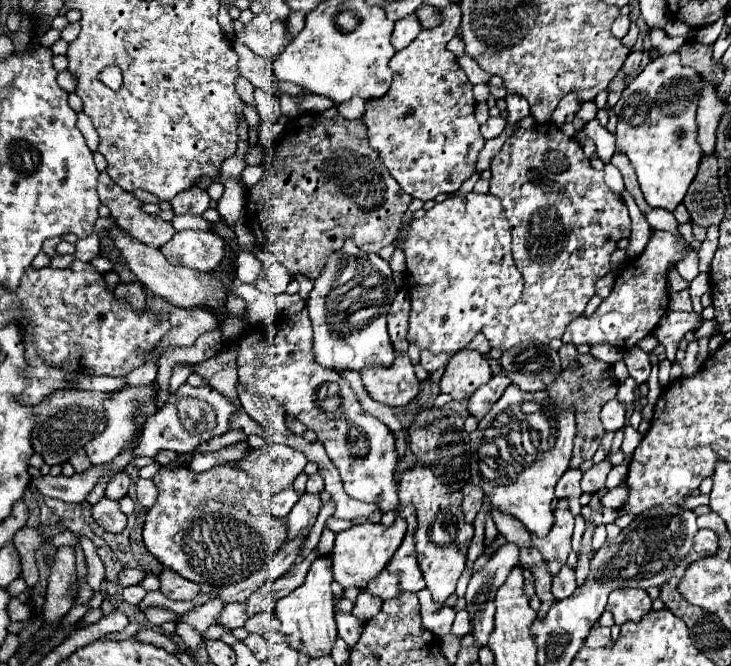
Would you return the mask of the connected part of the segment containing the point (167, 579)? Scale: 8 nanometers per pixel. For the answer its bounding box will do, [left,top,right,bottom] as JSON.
[159,569,201,601]

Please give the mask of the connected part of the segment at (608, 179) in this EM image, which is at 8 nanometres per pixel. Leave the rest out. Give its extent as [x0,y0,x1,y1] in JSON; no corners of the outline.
[605,163,625,197]

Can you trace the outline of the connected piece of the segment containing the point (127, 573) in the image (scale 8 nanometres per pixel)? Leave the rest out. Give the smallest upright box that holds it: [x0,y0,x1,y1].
[119,569,145,587]

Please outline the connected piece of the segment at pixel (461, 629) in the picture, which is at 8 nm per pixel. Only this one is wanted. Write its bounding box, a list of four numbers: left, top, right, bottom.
[451,611,471,637]

